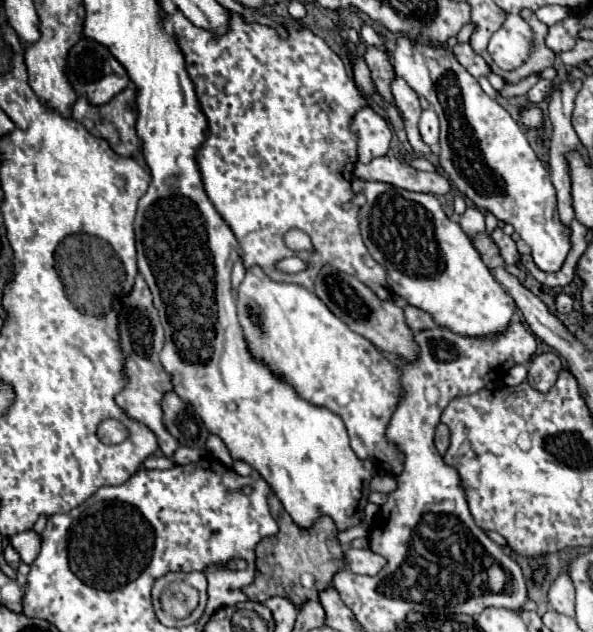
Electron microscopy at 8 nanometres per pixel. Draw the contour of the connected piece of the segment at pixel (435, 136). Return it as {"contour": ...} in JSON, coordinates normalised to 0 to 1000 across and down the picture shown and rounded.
{"contour":[[[730,171],[713,174],[710,190],[707,190],[707,206],[710,206],[710,218],[720,231],[734,231],[740,225],[740,190],[737,190],[737,180],[730,177]]]}

